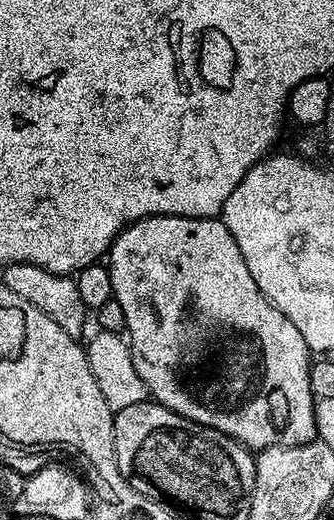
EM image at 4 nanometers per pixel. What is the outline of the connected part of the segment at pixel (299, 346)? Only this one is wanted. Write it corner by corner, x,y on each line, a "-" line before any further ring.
145,216
143,220
129,224
114,239
108,253
108,267
114,299
118,300
124,310
130,355
134,357
134,365
140,378
146,383
147,393
157,403
192,422
220,430
251,450
270,448
273,444
308,444
315,439
316,397
310,385
311,350
304,338
300,338
300,330
296,330
296,326
292,326
292,322
288,322
288,318
284,318
284,314
276,310
276,306
260,290
260,286
256,286
256,278
252,278
252,274
248,272
244,254
240,254
240,246
236,246
232,234
221,219
193,220
183,216

